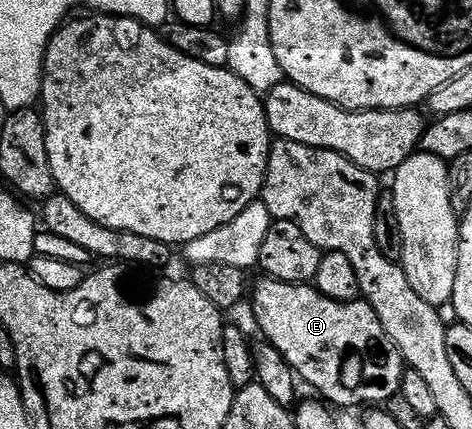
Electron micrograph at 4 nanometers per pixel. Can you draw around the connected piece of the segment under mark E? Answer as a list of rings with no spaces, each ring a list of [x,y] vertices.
[[[264,275],[258,278],[254,285],[252,282],[251,297],[253,293],[253,317],[261,328],[260,336],[279,351],[294,374],[317,392],[314,394],[320,395],[333,407],[361,404],[369,407],[374,403],[385,403],[392,393],[394,396],[400,390],[401,353],[387,331],[383,331],[383,323],[379,323],[379,315],[368,301],[336,301],[320,293],[312,283],[280,281],[277,277]]]

